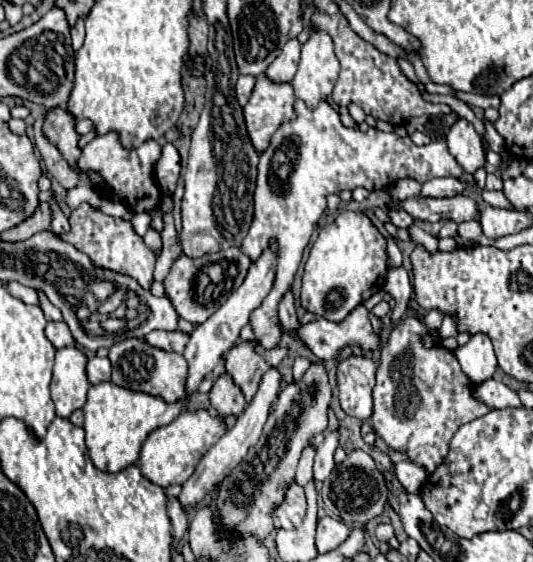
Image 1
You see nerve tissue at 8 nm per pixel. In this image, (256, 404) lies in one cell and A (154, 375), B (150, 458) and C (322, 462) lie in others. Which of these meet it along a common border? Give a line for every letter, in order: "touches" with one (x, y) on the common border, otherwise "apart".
A: apart
B: touches (203, 456)
C: apart

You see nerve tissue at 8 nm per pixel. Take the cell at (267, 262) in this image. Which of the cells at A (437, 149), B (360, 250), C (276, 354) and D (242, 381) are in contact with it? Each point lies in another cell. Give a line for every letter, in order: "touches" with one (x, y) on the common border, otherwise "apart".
A: touches (269, 289)
B: apart
C: apart
D: touches (231, 348)

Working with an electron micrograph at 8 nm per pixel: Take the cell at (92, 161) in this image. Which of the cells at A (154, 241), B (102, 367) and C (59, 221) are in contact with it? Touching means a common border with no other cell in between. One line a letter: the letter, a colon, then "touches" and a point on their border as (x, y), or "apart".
A: touches (154, 230)
B: apart
C: apart

